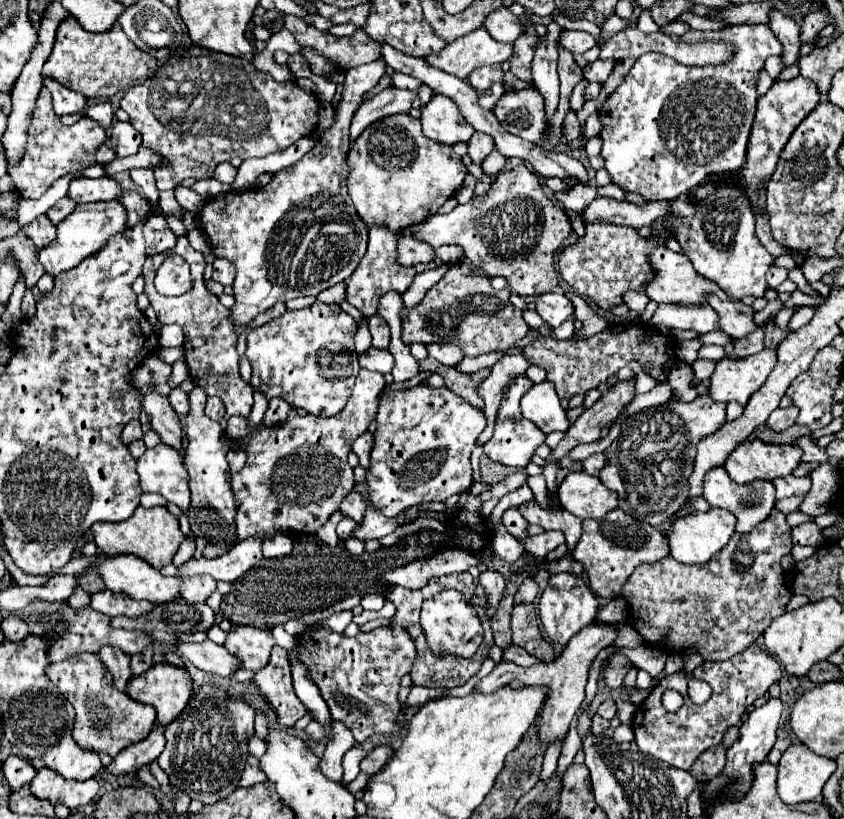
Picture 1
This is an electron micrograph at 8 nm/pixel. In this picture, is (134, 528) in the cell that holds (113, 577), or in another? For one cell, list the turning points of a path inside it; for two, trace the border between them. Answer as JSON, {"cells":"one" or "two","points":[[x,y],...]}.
{"cells":"two","points":[[109,556],[133,554],[134,556],[142,558],[142,560],[148,562],[150,566],[153,566],[156,570],[160,571]]}

